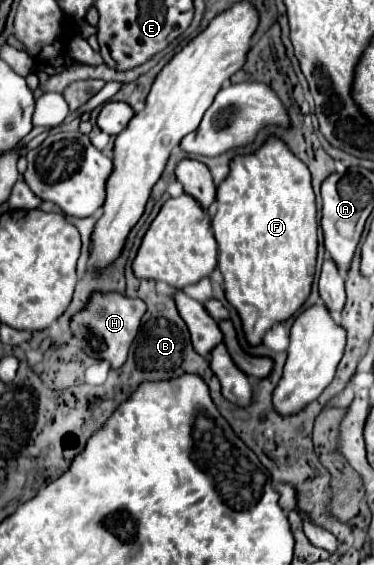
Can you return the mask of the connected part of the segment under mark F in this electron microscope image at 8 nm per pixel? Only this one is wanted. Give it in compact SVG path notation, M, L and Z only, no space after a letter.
M268 136L264 140L264 144L252 152L252 154L240 154L240 156L234 156L230 160L230 172L228 176L218 184L216 188L216 204L218 204L218 210L216 210L216 216L212 218L212 230L214 230L214 236L216 236L216 242L218 242L218 268L224 276L224 286L226 286L226 298L228 302L238 310L240 318L242 318L242 324L244 324L244 332L246 332L246 338L250 344L260 344L266 330L276 324L276 322L284 322L288 320L302 304L304 300L308 298L310 294L310 286L312 286L312 280L314 280L314 270L316 270L316 248L318 248L318 220L316 220L316 198L314 198L314 192L312 192L312 184L310 184L310 170L306 168L306 164L296 158L292 154L292 150L288 148L288 144L284 144L282 138L278 136Z

